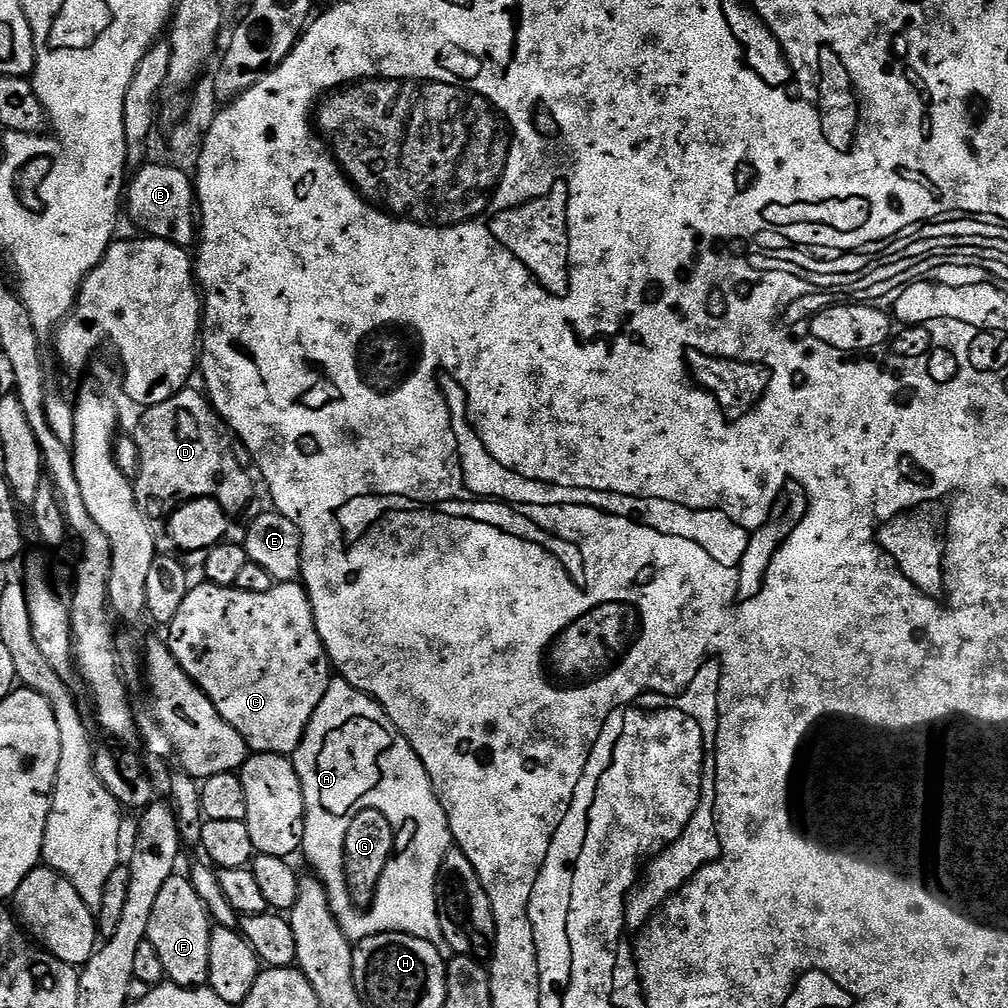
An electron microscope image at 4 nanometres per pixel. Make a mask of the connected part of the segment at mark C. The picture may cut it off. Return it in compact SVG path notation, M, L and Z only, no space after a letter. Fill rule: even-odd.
M200 582L197 588L196 585L189 587L186 598L182 598L182 606L178 606L178 614L174 614L172 621L166 625L166 632L168 632L168 636L166 635L167 646L174 654L174 658L178 658L182 670L186 670L186 674L190 674L190 678L204 691L206 698L210 698L210 702L214 702L218 714L222 714L222 718L226 718L226 722L230 722L230 726L234 726L234 730L238 730L238 734L242 734L242 738L248 743L249 749L253 753L273 752L279 756L288 756L295 752L297 746L302 742L304 731L318 702L322 702L322 694L326 694L330 679L328 651L324 649L324 643L316 629L314 610L303 583L276 582L273 583L270 590L266 590L266 594L246 594L235 586L223 588L217 584Z

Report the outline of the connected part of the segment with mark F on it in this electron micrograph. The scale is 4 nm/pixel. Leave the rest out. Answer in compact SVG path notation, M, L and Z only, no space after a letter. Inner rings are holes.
M174 874L166 878L166 886L158 893L154 910L150 914L148 941L154 946L162 962L166 980L180 987L196 988L207 985L210 974L210 934L214 924L208 907L198 898L187 875Z

